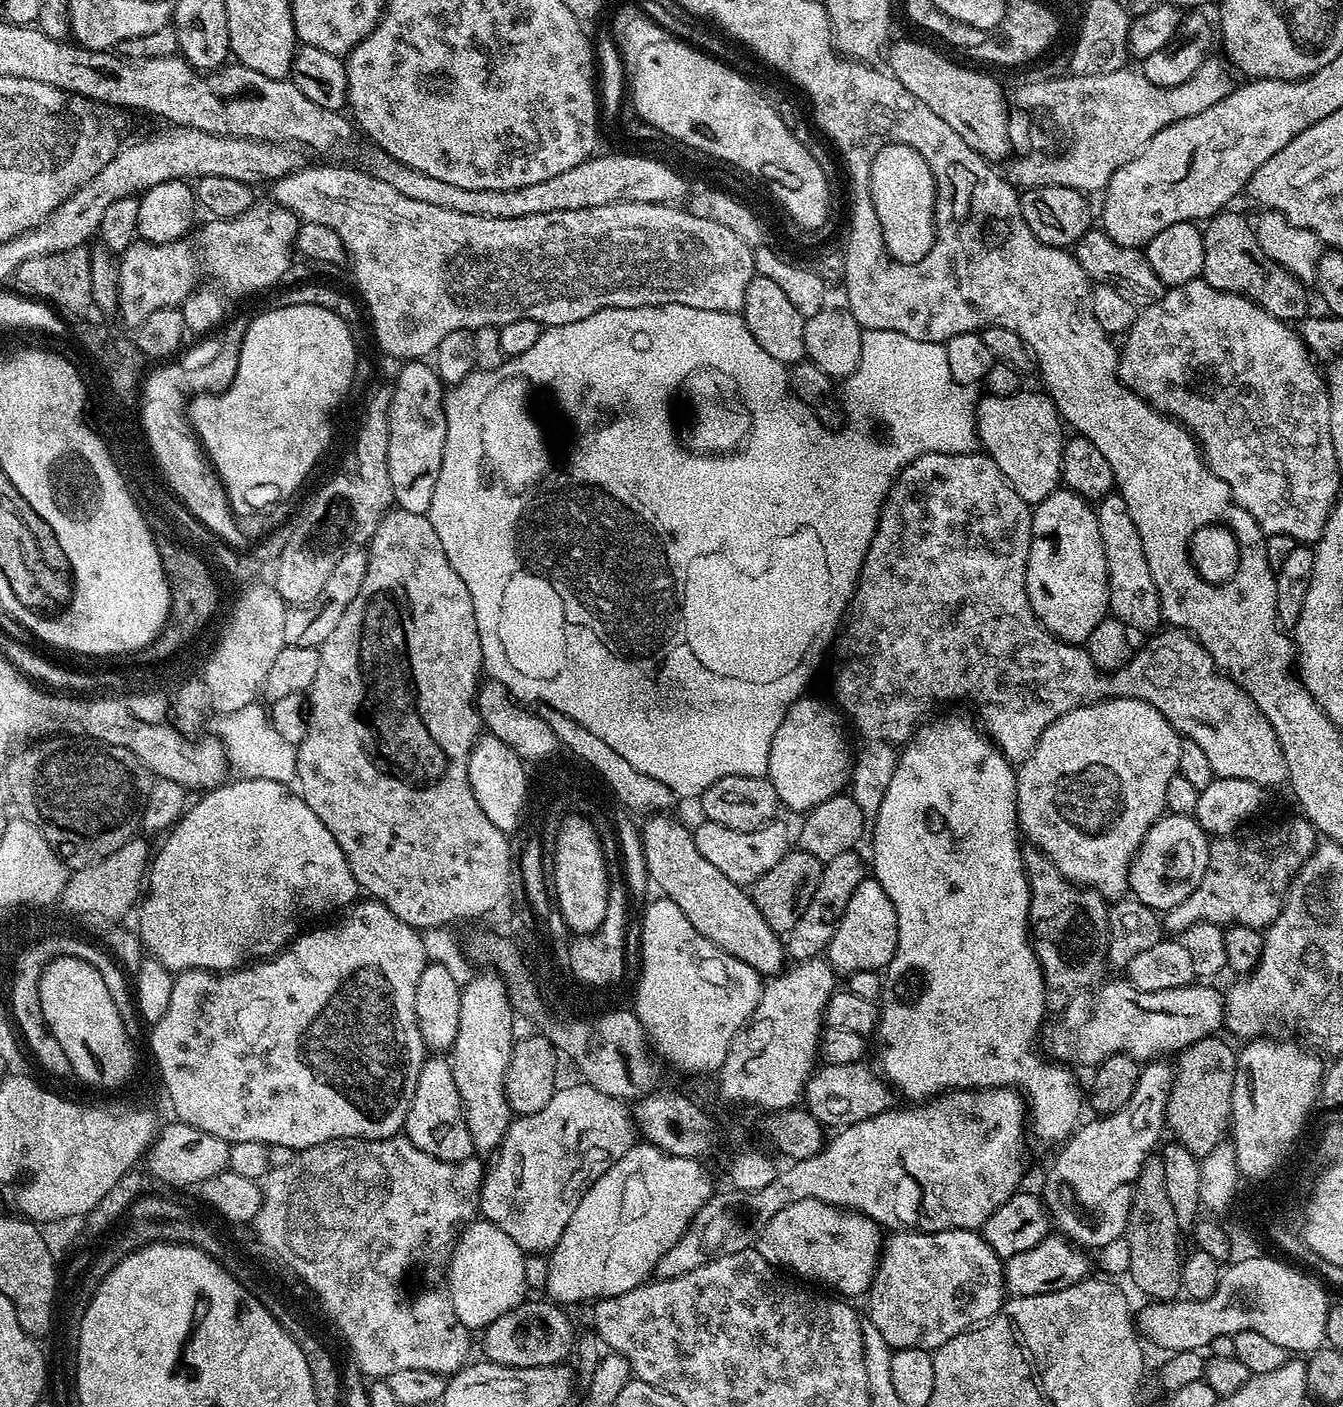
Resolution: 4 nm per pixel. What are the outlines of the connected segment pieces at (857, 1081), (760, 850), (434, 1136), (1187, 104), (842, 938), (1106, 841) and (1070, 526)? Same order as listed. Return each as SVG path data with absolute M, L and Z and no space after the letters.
M867 1063L824 1064L817 1067L804 1084L802 1104L806 1111L822 1125L843 1130L864 1119L874 1118L893 1107L894 1092L883 1075L871 1072Z
M705 818L700 822L700 825L692 828L694 846L698 846L698 854L702 854L702 858L707 858L717 870L722 870L722 874L726 874L730 882L741 886L755 884L758 878L762 878L762 874L766 874L766 870L771 870L790 851L788 828L780 821L780 818L773 819L749 832L732 830Z
M429 1055L424 1065L420 1067L420 1073L412 1091L410 1110L404 1119L402 1132L410 1142L414 1142L414 1146L418 1146L418 1150L442 1162L451 1164L462 1162L467 1156L473 1155L474 1149L470 1130L466 1126L462 1098L454 1082L452 1065L443 1055Z
M1209 58L1197 72L1182 86L1154 86L1144 76L1143 71L1128 72L1127 67L1119 68L1110 74L1093 76L1065 75L1065 80L1036 80L1033 84L1024 84L1014 96L1014 108L1024 112L1028 125L1024 128L1024 153L1013 155L1007 161L1006 179L1021 189L1036 186L1070 186L1085 194L1099 193L1110 182L1118 166L1126 166L1140 151L1166 126L1194 114L1202 114L1214 102L1222 102L1230 94L1234 81L1228 77L1229 69L1219 59Z
M876 879L861 880L854 894L850 894L850 902L846 902L844 911L840 913L840 920L828 943L828 963L840 974L851 974L858 970L875 972L888 967L897 946L898 914L894 910L894 902L890 902L886 890L882 890Z
M1119 696L1100 700L1096 704L1087 704L1062 714L1057 720L1050 722L1046 730L1042 730L1042 738L1038 738L1038 746L1034 746L1032 753L1026 759L1019 761L1016 768L1016 818L1023 839L1031 847L1039 848L1044 852L1046 858L1050 858L1050 862L1054 862L1054 866L1058 866L1060 873L1072 884L1078 884L1082 888L1093 888L1109 902L1121 899L1129 891L1128 871L1133 858L1136 857L1136 851L1140 849L1142 838L1150 830L1152 823L1165 815L1166 788L1178 773L1178 746L1181 739L1180 733L1174 730L1174 726L1170 726L1170 722L1166 722L1166 718L1162 718L1162 714L1158 714L1154 706L1134 698Z
M1060 486L1056 491L1035 505L1032 513L1032 541L1026 566L1026 590L1034 614L1044 623L1046 631L1065 644L1083 645L1094 626L1102 622L1108 611L1108 571L1106 554L1102 550L1102 534L1098 534L1098 518L1093 505L1077 492Z

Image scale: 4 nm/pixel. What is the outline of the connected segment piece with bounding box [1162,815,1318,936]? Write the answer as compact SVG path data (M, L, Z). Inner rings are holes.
M1296 816L1258 827L1251 825L1213 839L1202 881L1189 898L1163 913L1163 929L1178 936L1200 921L1221 926L1246 925L1257 930L1270 927L1280 913L1284 891L1318 843L1318 833L1312 824L1303 816Z

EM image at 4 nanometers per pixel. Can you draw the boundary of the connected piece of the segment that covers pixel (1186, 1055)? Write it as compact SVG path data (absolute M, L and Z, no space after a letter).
M1216 1034L1207 1036L1179 1052L1166 1098L1164 1123L1167 1131L1176 1135L1173 1136L1175 1143L1186 1146L1186 1150L1198 1158L1216 1148L1230 1128L1238 1052L1220 1038Z

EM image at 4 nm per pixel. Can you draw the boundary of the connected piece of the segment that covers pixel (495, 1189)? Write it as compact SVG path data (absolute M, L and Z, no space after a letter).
M575 1082L569 1088L557 1087L556 1093L538 1110L529 1116L513 1119L506 1130L504 1140L494 1153L496 1161L487 1165L484 1180L480 1183L478 1212L483 1219L498 1226L520 1247L521 1252L551 1253L552 1248L562 1238L570 1214L582 1202L586 1190L593 1182L602 1178L612 1161L622 1158L637 1139L638 1132L634 1127L630 1108L623 1100L615 1100L590 1085Z

